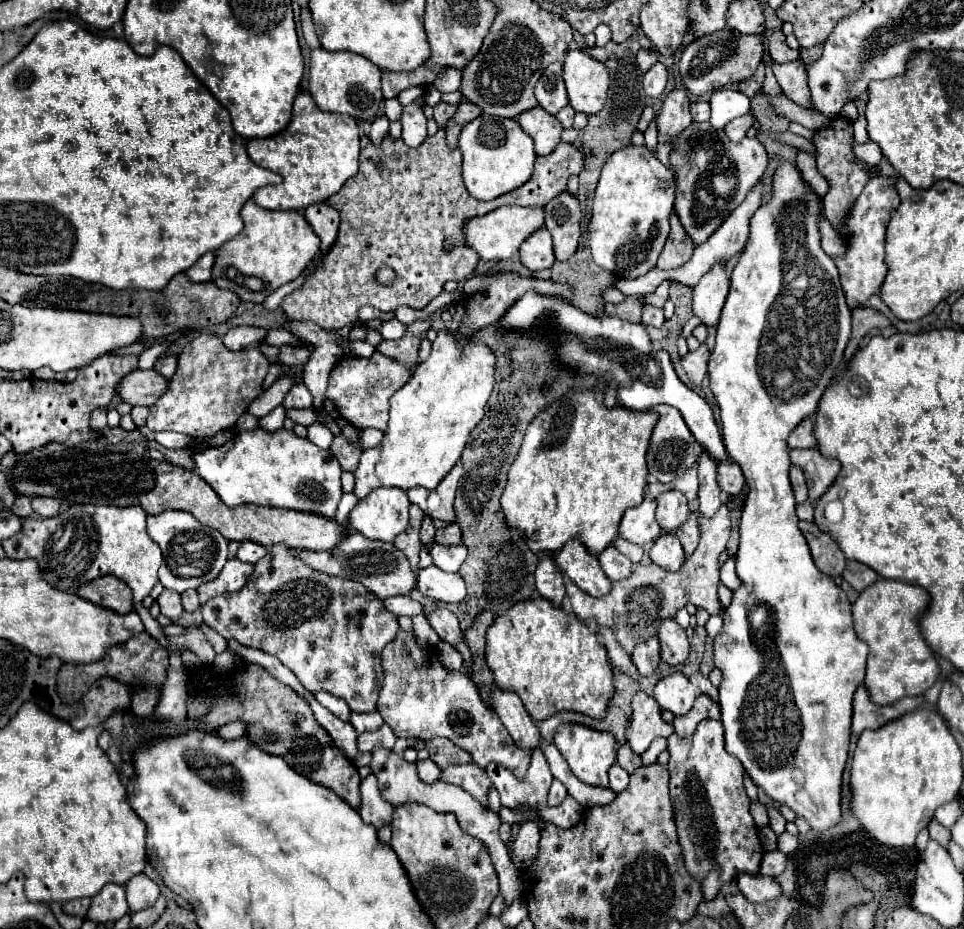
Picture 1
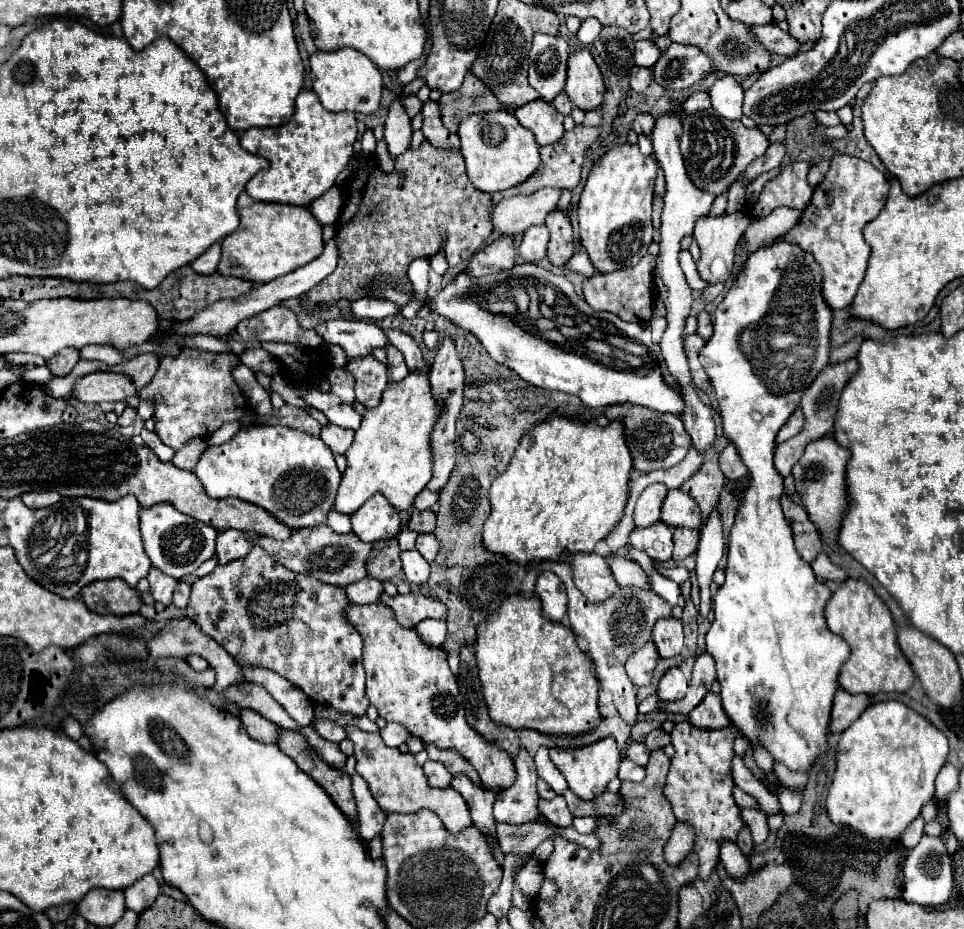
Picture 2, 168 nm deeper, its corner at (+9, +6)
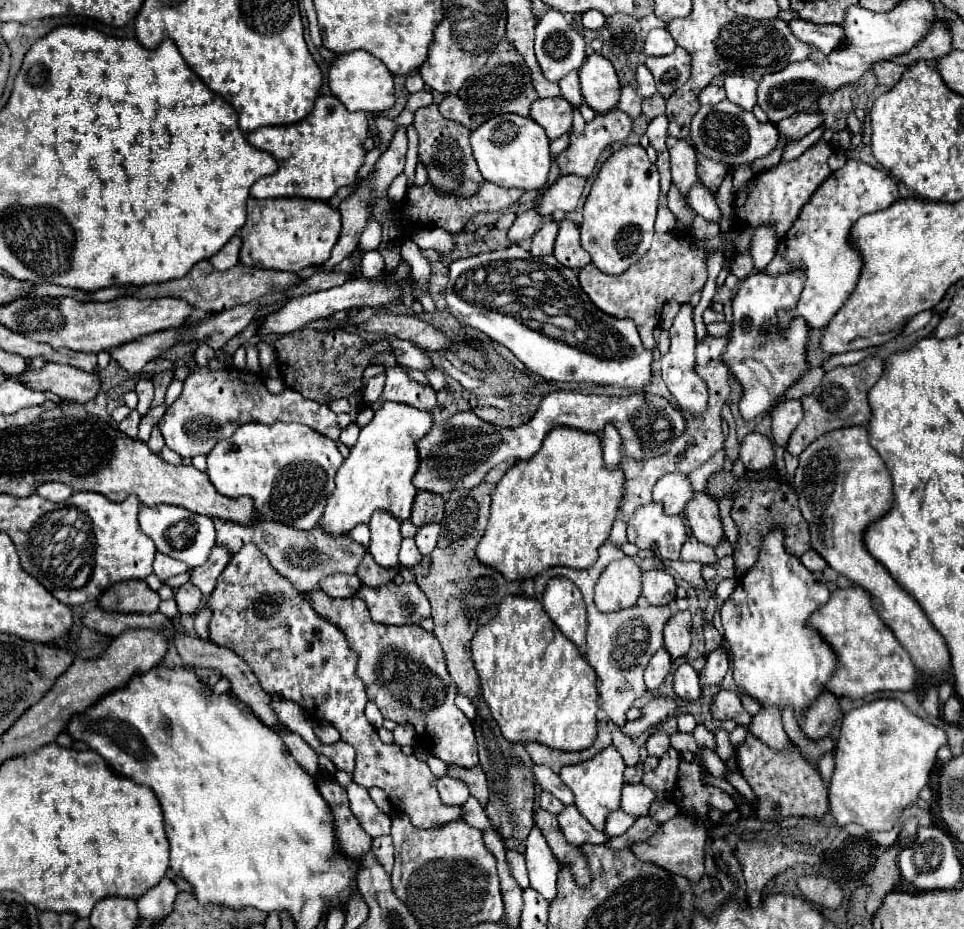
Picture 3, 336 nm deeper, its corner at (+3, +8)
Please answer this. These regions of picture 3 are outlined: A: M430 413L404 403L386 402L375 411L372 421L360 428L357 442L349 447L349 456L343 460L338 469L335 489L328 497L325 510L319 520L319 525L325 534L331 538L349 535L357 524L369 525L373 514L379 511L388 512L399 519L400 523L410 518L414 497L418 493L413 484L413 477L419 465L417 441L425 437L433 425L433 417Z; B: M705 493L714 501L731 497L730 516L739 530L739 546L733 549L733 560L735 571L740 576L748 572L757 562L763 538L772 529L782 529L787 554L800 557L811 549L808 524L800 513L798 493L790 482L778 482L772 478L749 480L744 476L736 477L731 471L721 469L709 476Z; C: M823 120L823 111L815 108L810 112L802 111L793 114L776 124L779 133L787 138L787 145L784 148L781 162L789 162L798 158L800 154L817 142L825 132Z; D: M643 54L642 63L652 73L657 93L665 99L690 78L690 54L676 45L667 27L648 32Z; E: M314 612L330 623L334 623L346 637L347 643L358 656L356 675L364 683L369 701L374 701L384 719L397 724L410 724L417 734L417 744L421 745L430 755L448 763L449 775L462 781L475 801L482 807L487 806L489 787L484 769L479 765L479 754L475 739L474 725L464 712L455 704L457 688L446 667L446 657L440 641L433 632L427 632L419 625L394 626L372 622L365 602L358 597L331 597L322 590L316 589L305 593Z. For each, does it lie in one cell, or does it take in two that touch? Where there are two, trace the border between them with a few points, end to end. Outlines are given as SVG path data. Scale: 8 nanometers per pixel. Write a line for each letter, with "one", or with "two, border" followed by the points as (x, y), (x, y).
A: one
B: one
C: two, border (822, 124), (817, 125), (799, 139), (787, 144)
D: two, border (677, 47), (670, 53), (645, 57)
E: two, border (478, 765), (463, 767), (453, 764), (450, 766)

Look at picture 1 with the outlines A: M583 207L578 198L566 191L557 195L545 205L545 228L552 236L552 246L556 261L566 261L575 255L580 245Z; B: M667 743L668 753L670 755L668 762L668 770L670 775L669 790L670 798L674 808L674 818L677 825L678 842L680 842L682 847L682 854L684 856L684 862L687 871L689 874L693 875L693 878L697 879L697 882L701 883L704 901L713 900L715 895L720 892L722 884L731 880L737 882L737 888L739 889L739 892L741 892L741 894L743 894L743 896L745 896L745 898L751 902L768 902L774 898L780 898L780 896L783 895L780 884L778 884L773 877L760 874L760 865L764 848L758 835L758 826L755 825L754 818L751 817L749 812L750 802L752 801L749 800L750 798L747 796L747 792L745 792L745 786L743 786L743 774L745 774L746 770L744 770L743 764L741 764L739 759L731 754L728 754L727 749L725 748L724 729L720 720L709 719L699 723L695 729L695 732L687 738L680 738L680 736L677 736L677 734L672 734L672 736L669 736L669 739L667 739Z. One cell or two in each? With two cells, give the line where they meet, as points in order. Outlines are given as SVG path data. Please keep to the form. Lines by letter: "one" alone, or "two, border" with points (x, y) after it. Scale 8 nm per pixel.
A: one
B: two, border (759, 873), (741, 872), (733, 880)

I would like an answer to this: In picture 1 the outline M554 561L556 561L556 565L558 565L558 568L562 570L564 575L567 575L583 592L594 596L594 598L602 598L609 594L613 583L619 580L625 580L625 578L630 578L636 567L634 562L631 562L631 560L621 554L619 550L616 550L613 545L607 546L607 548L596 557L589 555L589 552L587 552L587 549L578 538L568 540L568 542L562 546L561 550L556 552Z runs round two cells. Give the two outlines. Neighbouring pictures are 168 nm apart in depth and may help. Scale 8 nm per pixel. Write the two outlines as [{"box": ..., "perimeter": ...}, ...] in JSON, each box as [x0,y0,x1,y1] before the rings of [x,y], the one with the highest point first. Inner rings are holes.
[{"box":[554,538,613,598],"perimeter":[[[578,538],[568,540],[554,556],[558,568],[583,592],[602,598],[609,594],[613,583],[601,569],[599,559],[589,555]]]},{"box":[596,545,636,583],"perimeter":[[[609,545],[596,556],[605,575],[612,583],[630,578],[636,565],[627,556],[621,554],[615,546]]]}]

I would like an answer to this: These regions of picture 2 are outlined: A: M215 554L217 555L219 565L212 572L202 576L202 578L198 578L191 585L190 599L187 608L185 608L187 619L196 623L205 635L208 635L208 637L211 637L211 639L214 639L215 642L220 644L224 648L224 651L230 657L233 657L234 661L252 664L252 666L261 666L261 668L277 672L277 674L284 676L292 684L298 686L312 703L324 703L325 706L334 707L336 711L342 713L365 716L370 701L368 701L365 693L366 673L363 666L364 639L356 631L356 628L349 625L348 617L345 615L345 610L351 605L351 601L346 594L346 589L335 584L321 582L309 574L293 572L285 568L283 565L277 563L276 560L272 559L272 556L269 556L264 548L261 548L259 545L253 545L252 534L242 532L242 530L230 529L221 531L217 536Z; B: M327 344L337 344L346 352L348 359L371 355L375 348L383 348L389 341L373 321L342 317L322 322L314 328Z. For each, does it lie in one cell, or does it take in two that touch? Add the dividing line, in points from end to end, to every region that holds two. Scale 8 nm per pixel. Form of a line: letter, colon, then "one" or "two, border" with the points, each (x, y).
A: two, border (253, 545), (242, 557), (219, 565)
B: one

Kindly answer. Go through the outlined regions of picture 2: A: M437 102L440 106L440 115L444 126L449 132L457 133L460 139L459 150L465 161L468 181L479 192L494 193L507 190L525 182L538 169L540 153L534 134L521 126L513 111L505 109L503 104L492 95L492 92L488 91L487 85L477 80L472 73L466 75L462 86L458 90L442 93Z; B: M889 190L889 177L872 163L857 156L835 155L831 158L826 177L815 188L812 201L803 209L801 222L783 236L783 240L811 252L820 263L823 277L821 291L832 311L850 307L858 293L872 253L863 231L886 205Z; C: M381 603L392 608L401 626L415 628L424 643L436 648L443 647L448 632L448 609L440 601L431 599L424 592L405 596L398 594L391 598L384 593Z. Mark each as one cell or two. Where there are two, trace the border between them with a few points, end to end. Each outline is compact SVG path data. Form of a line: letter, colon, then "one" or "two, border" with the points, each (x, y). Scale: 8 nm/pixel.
A: two, border (504, 108), (467, 115), (458, 124), (457, 132)
B: one
C: two, border (445, 621), (428, 617), (422, 619), (415, 627)

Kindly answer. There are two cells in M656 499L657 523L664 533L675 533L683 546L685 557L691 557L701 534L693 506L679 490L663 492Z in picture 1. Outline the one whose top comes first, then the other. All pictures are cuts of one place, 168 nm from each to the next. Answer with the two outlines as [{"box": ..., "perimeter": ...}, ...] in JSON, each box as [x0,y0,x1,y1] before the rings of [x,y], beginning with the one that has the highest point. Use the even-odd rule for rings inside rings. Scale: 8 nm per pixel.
[{"box":[656,490,693,533],"perimeter":[[[670,490],[656,496],[656,519],[664,533],[674,533],[688,521],[693,506],[679,490]]]},{"box":[675,510,700,557],"perimeter":[[[694,510],[691,511],[688,521],[684,522],[682,526],[677,528],[675,531],[675,536],[679,538],[681,546],[683,546],[683,551],[685,552],[685,557],[691,557],[695,553],[697,544],[699,544],[700,538],[700,528],[697,523],[697,515],[695,515]]]}]

